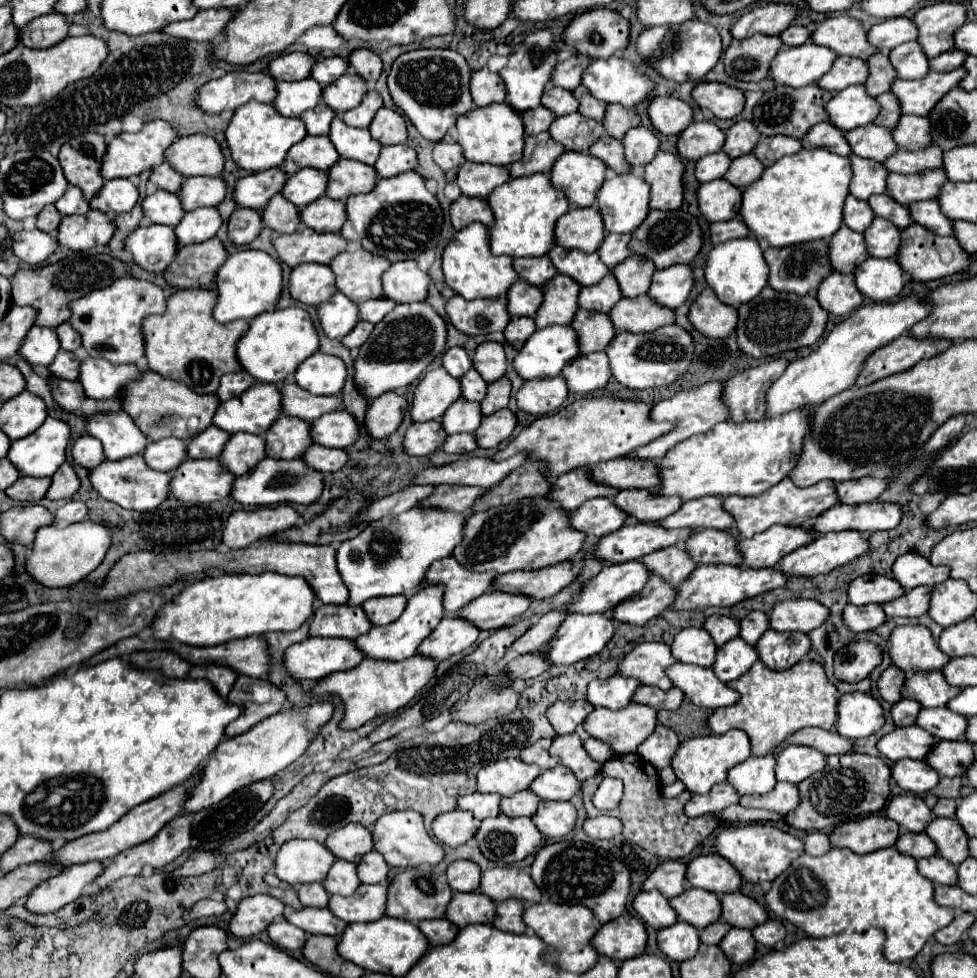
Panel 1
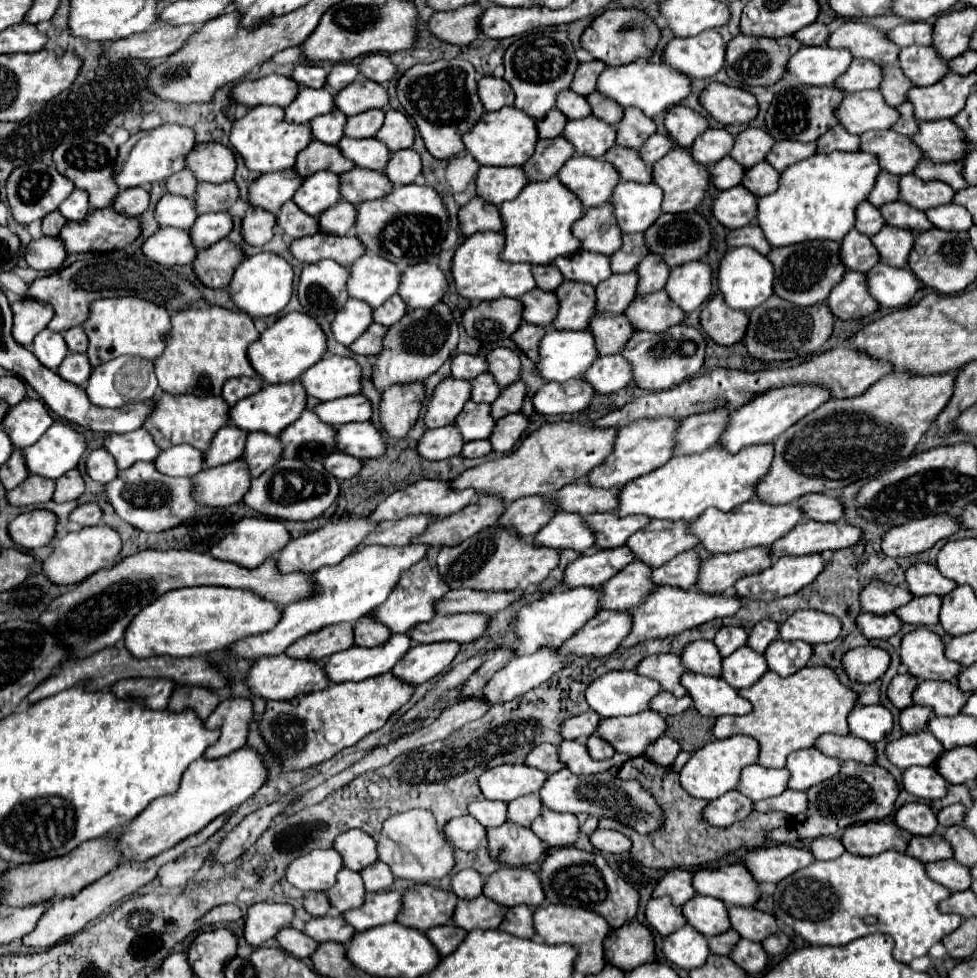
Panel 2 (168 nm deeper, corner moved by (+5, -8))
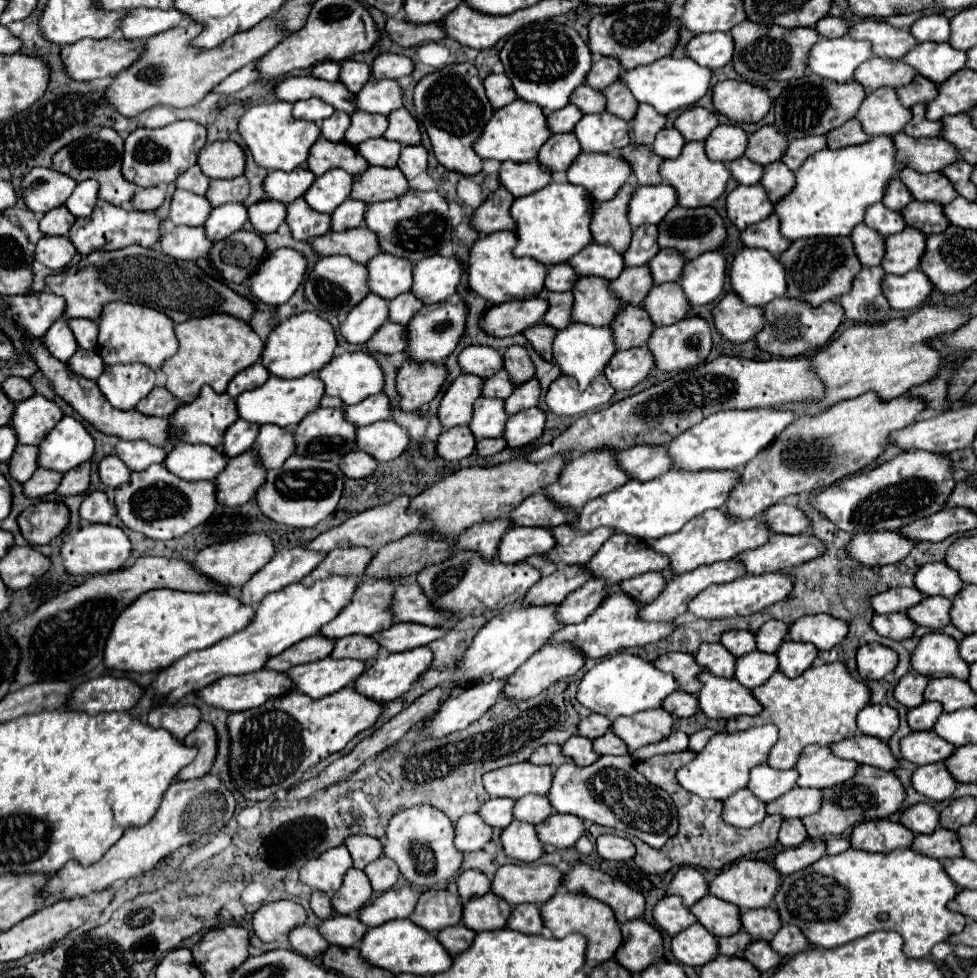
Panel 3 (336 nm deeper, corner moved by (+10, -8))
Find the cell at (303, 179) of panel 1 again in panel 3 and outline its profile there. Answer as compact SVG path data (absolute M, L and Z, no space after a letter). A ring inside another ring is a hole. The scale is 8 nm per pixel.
M328 170L318 176L314 184L304 192L304 200L316 212L332 214L350 194L354 178L344 170Z

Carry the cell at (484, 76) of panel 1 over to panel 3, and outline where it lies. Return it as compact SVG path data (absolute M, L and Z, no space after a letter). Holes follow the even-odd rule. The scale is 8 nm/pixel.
M490 74L484 80L484 88L486 88L486 96L494 108L504 108L518 98L510 84L510 78L504 74Z

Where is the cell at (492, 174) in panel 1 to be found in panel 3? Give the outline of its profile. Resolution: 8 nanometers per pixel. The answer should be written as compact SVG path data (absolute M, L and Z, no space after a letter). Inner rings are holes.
M504 162L498 172L498 182L514 198L526 196L530 192L536 192L546 186L546 182L552 180L552 174L542 168L538 162Z

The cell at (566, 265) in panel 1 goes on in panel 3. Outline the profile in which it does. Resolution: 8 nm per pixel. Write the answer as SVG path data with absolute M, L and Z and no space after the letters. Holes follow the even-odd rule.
M602 244L586 246L578 256L572 256L568 264L578 276L600 276L606 280L614 280L624 270L622 254Z

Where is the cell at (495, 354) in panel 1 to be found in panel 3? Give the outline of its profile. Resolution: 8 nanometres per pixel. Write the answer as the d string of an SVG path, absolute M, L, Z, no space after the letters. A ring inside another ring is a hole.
M508 346L504 350L504 370L508 372L512 384L524 384L534 376L534 364L522 346Z

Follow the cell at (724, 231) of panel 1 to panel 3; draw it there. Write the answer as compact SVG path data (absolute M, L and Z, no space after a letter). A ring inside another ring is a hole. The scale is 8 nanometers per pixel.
M770 214L766 220L748 226L746 230L740 232L740 240L744 246L752 246L752 248L762 248L772 252L774 256L782 254L788 246L790 240L782 238L778 232L778 218L774 214Z

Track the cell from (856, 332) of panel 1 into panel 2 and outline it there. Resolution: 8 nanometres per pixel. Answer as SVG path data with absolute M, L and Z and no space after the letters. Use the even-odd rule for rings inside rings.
M801 384L785 386L785 388L775 388L771 392L765 392L765 394L757 396L755 400L751 400L749 404L745 404L743 408L737 408L737 410L733 410L729 414L727 426L721 432L721 438L719 438L717 444L723 450L727 450L729 454L737 454L741 448L747 448L747 446L769 444L779 434L783 434L787 428L791 428L797 420L801 420L809 412L817 410L829 398L831 398L831 394L829 394L827 388L821 388L821 386L801 386Z

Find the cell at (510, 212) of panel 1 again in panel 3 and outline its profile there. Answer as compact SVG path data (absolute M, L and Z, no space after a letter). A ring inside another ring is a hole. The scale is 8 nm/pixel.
M550 182L538 192L516 198L510 208L510 214L516 220L518 242L516 248L512 250L516 258L528 256L538 260L540 264L552 266L566 262L570 256L578 254L584 246L592 242L590 234L592 200L582 186L574 186L568 182L566 184Z

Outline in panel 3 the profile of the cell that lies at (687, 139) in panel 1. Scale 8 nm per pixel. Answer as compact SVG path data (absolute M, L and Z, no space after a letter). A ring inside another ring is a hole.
M720 124L712 130L706 144L706 156L714 162L730 162L734 158L740 158L746 150L748 136L740 126Z

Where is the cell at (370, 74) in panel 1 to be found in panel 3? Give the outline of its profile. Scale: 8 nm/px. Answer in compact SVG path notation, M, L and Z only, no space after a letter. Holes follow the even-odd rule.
M380 54L372 62L372 78L402 78L410 76L412 60L400 54Z

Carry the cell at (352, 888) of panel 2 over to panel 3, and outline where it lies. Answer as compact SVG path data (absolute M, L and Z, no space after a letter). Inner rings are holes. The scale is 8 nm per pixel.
M350 868L342 886L332 894L332 908L336 914L356 914L372 898L372 886L362 870Z

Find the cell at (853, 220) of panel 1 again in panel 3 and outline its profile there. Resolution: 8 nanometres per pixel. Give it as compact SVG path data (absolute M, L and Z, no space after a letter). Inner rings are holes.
M872 204L866 208L866 218L864 218L864 224L870 226L872 230L880 232L882 236L888 236L888 234L896 234L896 232L902 232L906 228L906 224L902 224L902 216L900 212L894 212L890 208L886 208L884 204Z

